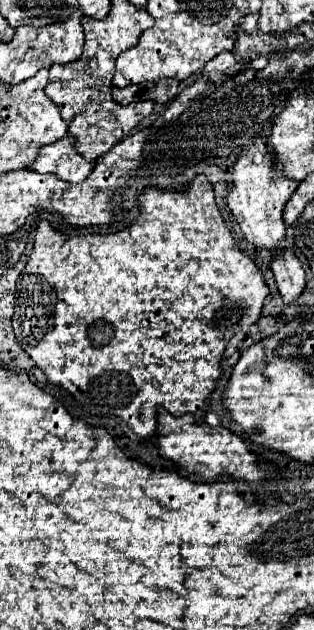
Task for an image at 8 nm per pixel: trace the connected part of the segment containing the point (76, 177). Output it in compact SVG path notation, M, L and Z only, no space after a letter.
M68 134L54 144L42 146L30 170L42 174L56 174L62 180L78 184L94 170L94 162L88 162L78 154L76 140Z

